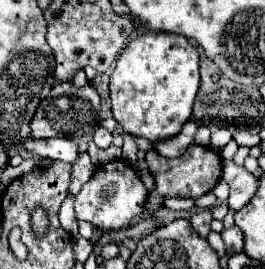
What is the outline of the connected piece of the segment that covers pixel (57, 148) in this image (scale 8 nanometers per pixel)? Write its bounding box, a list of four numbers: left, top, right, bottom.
[21,137,79,165]

